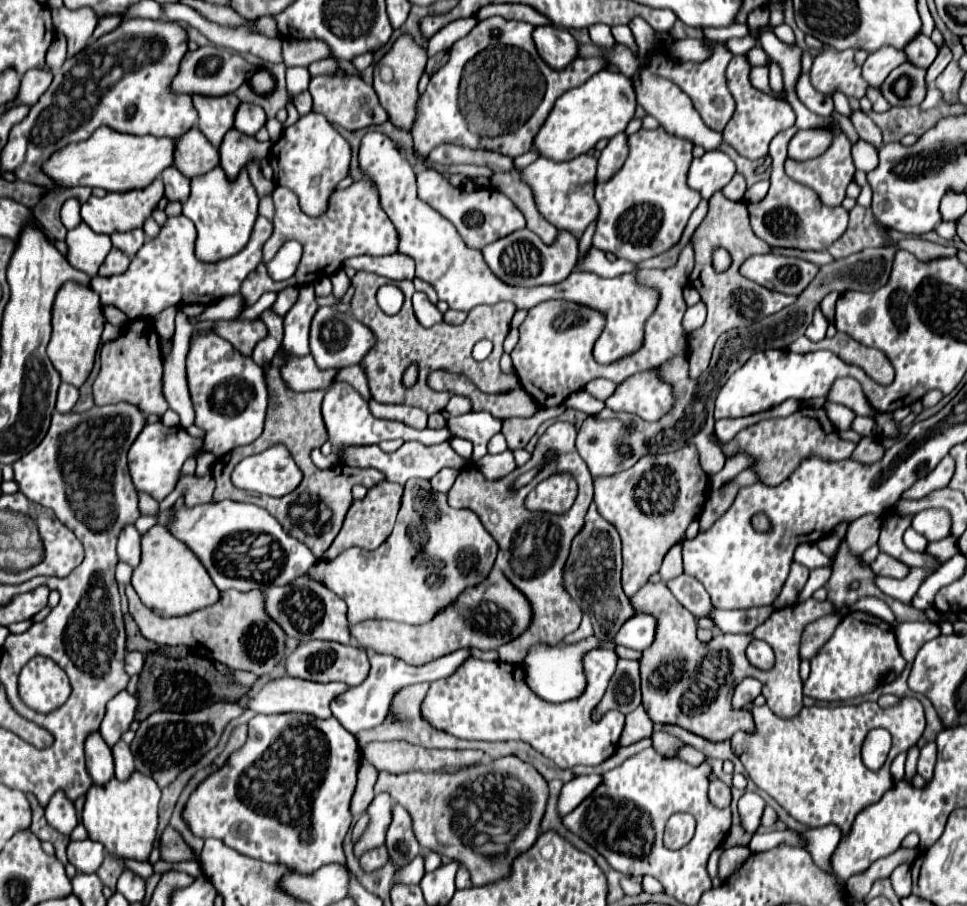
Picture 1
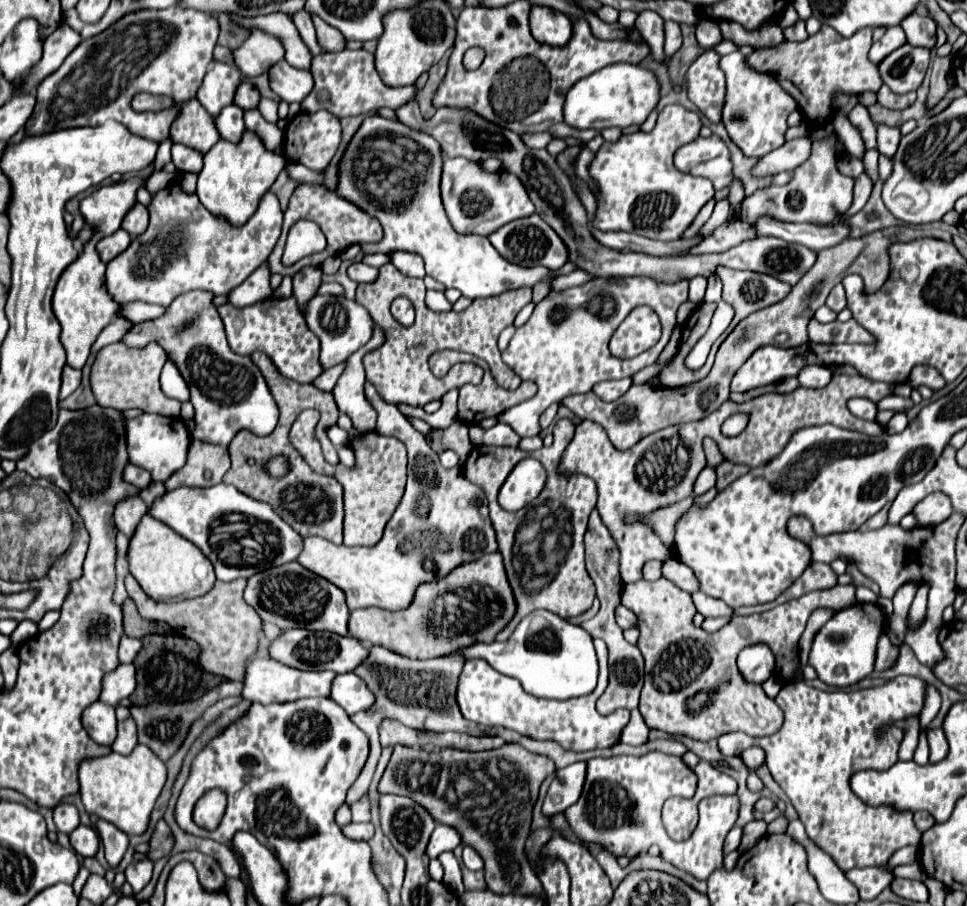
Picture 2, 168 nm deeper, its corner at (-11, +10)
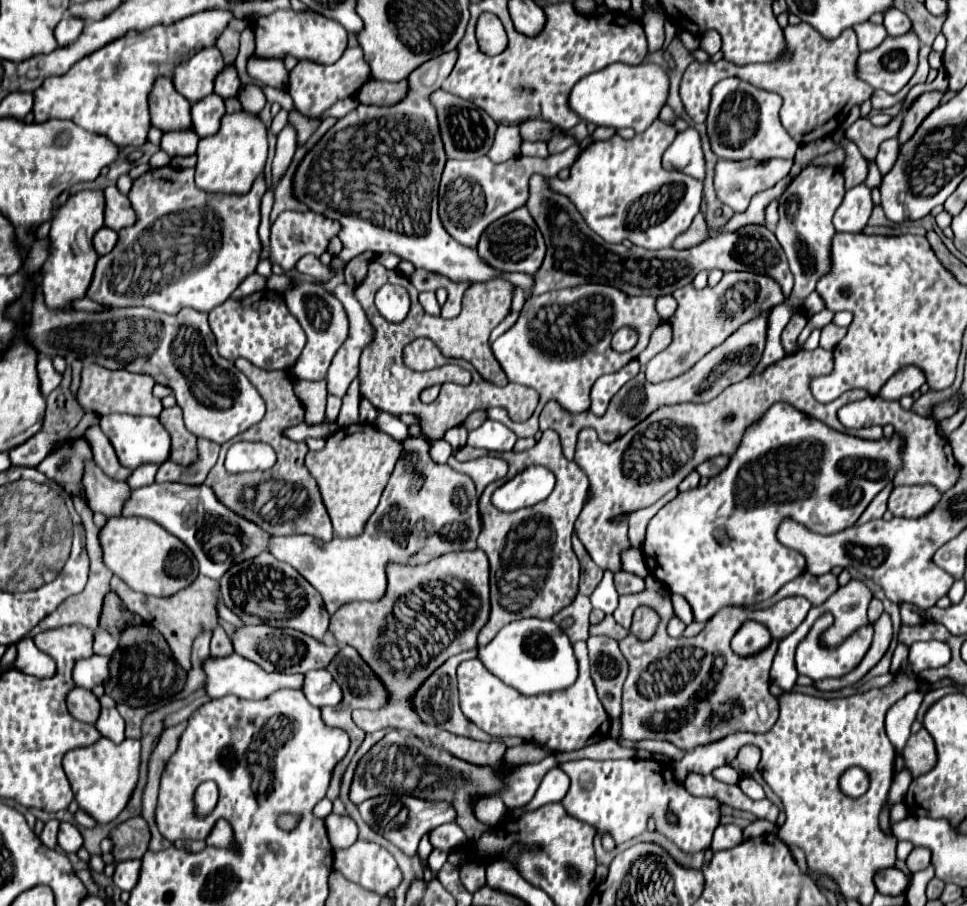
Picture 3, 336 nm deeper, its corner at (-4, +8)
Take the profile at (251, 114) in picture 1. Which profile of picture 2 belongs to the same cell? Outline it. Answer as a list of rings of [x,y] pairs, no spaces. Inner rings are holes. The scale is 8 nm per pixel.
[[[243,82],[239,86],[239,92],[235,94],[235,104],[243,110],[255,110],[259,106],[259,100],[261,100],[261,94],[251,82]]]

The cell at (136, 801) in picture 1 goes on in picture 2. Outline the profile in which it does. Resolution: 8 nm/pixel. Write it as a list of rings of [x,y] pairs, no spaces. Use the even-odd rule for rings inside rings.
[[[137,746],[129,756],[109,752],[101,758],[85,760],[79,766],[79,782],[83,788],[83,806],[89,814],[115,824],[127,836],[141,836],[149,828],[149,818],[155,802],[165,786],[167,768],[145,746]]]

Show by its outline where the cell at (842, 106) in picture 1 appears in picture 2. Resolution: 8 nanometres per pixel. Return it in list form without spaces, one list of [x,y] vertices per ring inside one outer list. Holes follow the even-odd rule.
[[[857,102],[857,106],[849,112],[849,122],[859,130],[859,134],[861,134],[867,148],[877,146],[877,142],[875,142],[875,126],[871,122],[869,110],[861,102]]]

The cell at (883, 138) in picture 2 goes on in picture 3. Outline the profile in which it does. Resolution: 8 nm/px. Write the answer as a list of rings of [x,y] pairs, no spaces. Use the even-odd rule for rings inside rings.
[[[892,138],[892,140],[888,140],[888,142],[884,142],[880,146],[880,152],[876,156],[876,166],[878,166],[878,170],[880,170],[882,176],[886,176],[892,170],[894,162],[898,158],[898,152],[900,152],[900,146],[898,146],[896,138]]]

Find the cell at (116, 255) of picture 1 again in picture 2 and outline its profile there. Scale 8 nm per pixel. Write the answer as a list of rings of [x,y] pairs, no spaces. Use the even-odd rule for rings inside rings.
[[[119,230],[119,232],[115,232],[115,234],[111,234],[111,236],[105,236],[105,238],[99,240],[99,242],[97,242],[97,252],[99,252],[101,260],[107,264],[107,262],[111,262],[115,256],[119,256],[121,252],[125,252],[125,250],[129,248],[129,244],[131,244],[129,234],[127,234],[125,230]]]

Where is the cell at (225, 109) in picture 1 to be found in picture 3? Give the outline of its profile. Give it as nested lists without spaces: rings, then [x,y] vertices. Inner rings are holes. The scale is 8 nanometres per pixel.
[[[210,46],[208,50],[196,52],[190,60],[182,62],[172,72],[174,88],[190,102],[196,102],[196,98],[204,98],[204,94],[214,92],[214,78],[224,68],[222,54],[216,46]]]

